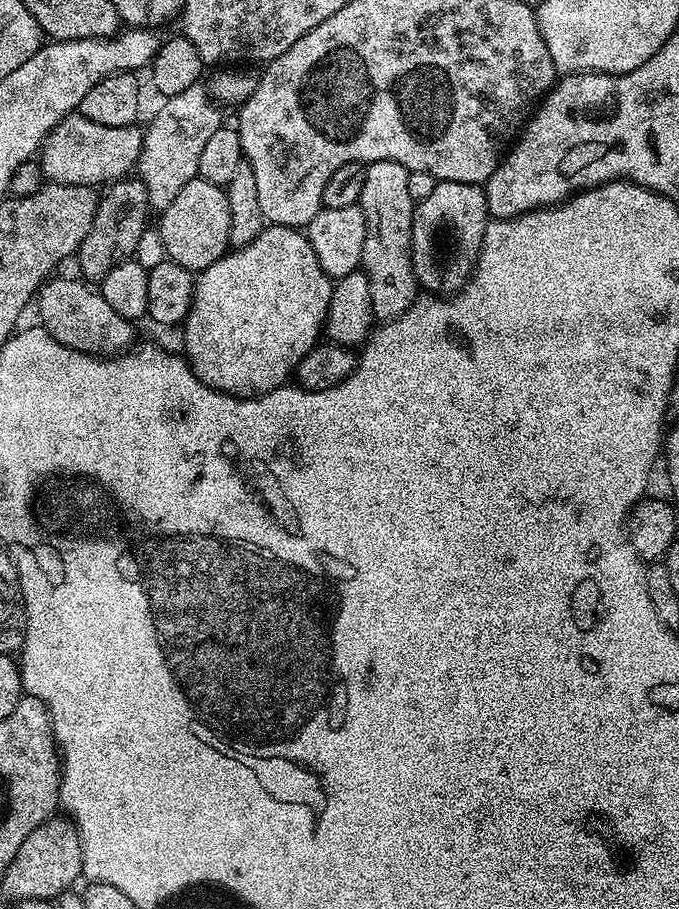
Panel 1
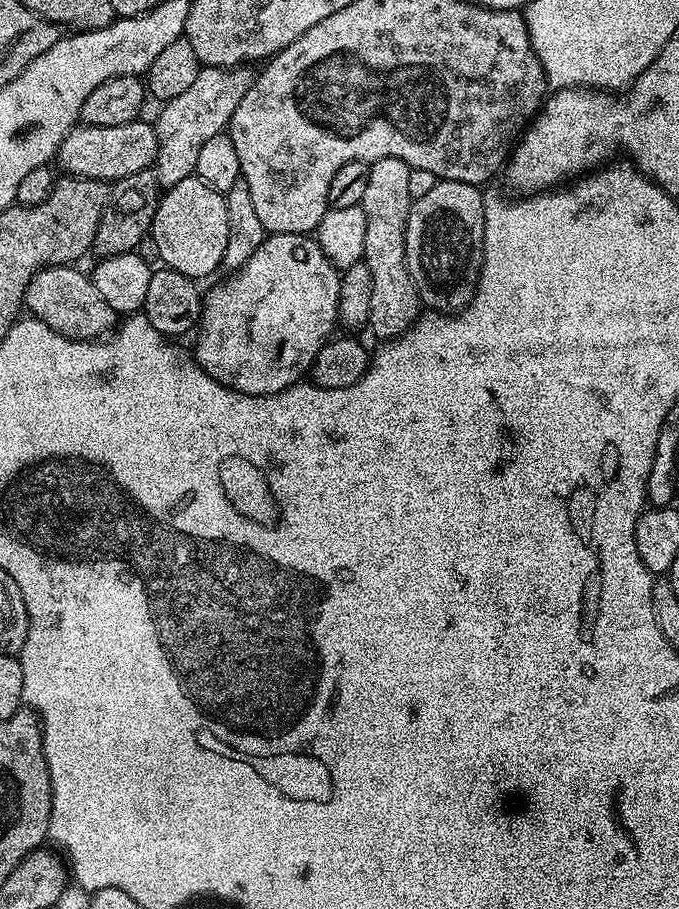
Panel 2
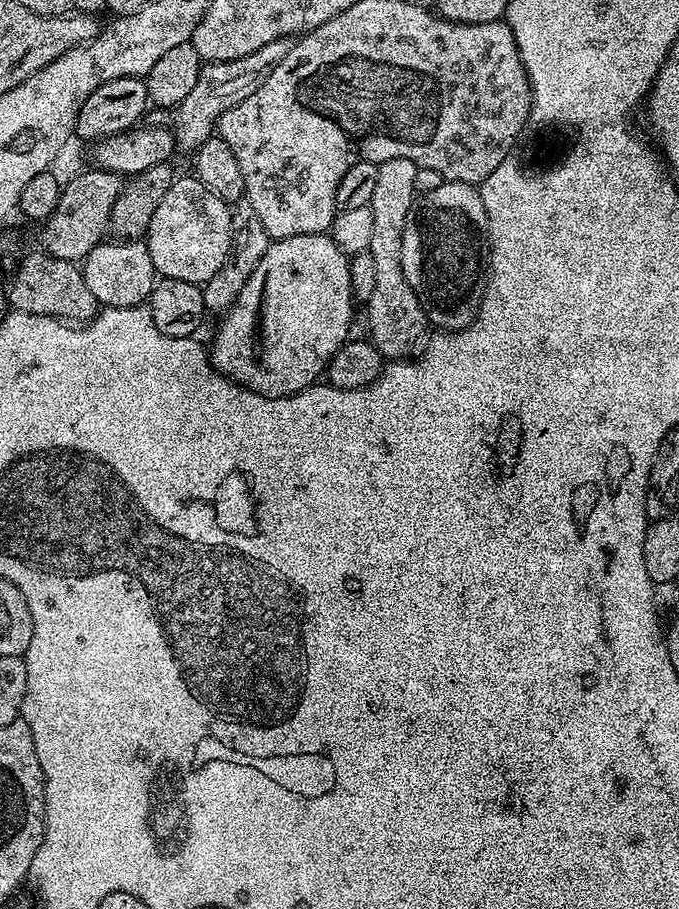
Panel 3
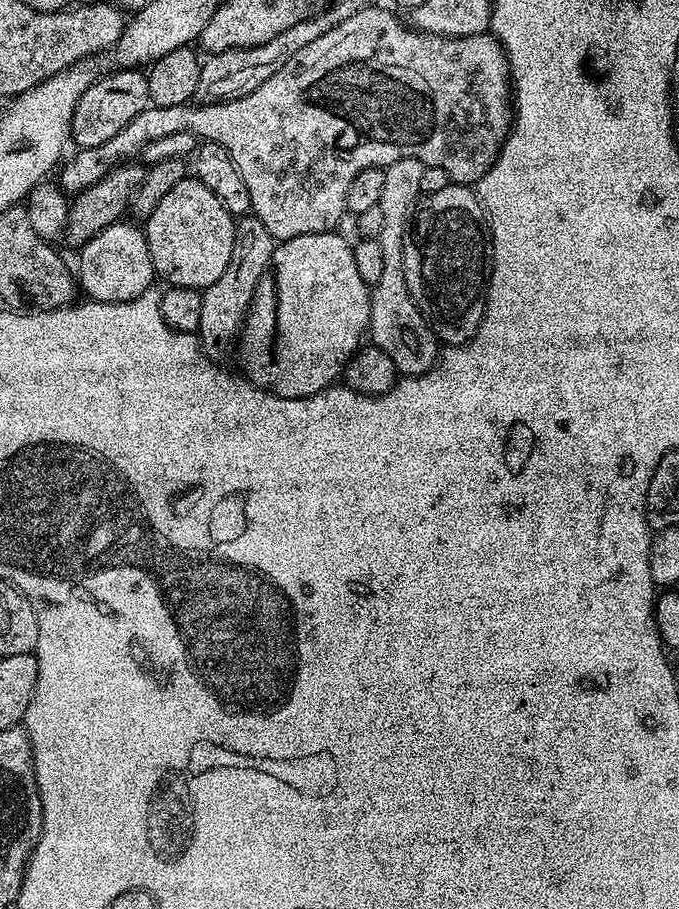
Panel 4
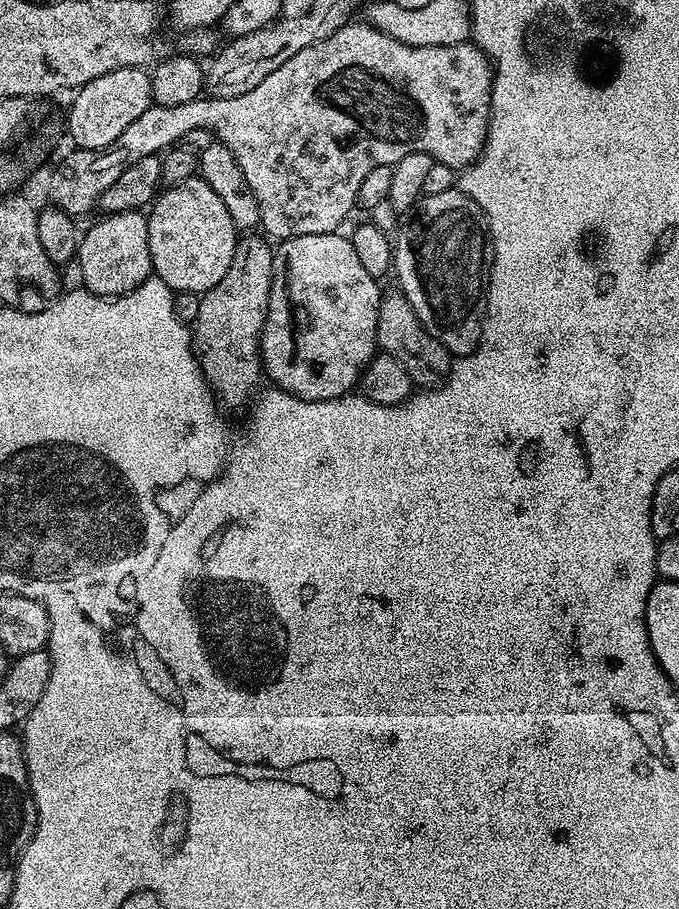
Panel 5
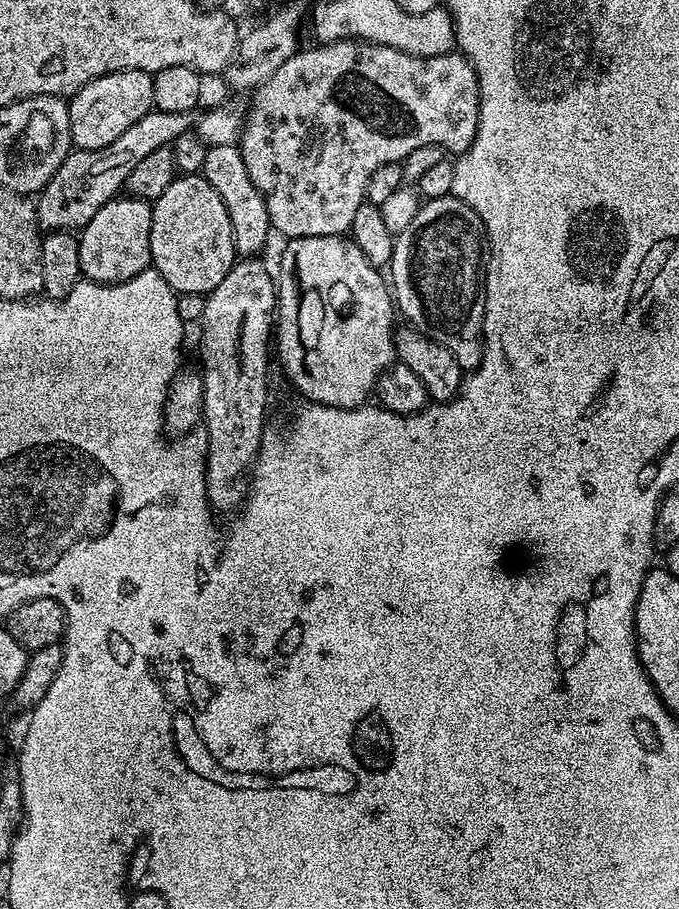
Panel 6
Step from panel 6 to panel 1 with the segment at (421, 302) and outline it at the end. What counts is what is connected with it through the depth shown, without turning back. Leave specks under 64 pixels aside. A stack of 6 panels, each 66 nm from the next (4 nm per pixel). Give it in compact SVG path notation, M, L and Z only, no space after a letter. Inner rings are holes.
M441 180L434 191L415 205L412 213L412 269L416 272L416 283L428 294L455 294L467 284L476 268L484 231L490 222L488 199L483 187L466 182Z

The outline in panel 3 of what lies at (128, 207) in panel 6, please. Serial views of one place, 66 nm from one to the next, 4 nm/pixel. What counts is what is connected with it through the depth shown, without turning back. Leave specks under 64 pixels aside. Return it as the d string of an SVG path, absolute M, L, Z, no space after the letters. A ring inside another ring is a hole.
M109 239L85 256L82 271L90 294L94 294L97 305L106 308L138 308L147 301L152 293L152 285L158 277L154 262L150 262L150 250L143 239L118 240ZM109 243L109 244L108 244Z

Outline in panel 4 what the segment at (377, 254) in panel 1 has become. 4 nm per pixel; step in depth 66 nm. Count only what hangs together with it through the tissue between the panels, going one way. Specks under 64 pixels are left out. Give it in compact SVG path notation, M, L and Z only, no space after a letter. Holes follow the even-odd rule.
M398 158L398 162L384 169L386 178L382 182L382 230L379 234L382 246L382 278L371 285L372 301L370 302L370 322L368 332L371 343L390 354L390 362L394 362L397 373L401 377L421 376L429 372L442 348L432 333L432 325L420 312L414 302L410 290L406 286L404 273L404 237L410 227L414 209L421 199L422 170L426 165L418 158Z

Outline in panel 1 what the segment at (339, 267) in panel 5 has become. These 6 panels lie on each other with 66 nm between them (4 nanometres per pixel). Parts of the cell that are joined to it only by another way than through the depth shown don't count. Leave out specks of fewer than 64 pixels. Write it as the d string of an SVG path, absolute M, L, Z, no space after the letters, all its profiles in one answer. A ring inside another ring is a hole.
M268 224L260 231L258 238L254 238L254 242L250 242L245 248L229 251L222 258L218 258L218 262L214 262L214 266L210 266L206 271L195 277L194 283L196 292L192 296L192 305L188 311L188 317L184 319L182 325L182 331L184 331L184 349L182 349L182 352L188 361L188 365L192 367L193 374L206 386L231 396L240 396L244 400L253 400L256 396L270 394L274 390L285 387L302 362L302 358L306 358L309 350L316 347L322 336L324 319L328 317L334 281L322 270L322 266L318 266L318 256L314 254L307 235L301 229L283 228L277 224Z

